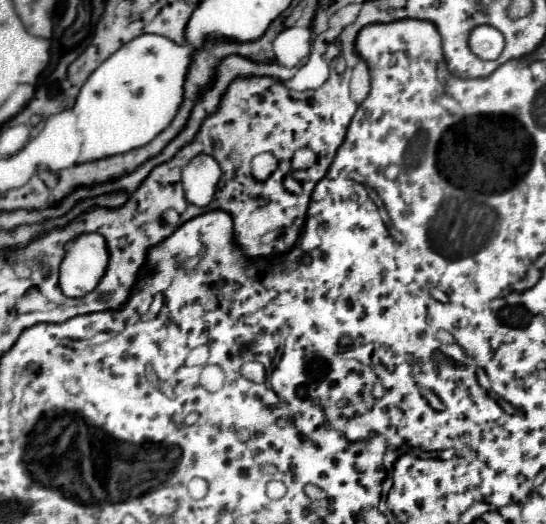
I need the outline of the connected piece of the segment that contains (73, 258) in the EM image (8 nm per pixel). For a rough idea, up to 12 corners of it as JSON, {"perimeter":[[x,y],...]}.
{"perimeter":[[84,233],[65,245],[68,279],[100,281],[106,241]]}

